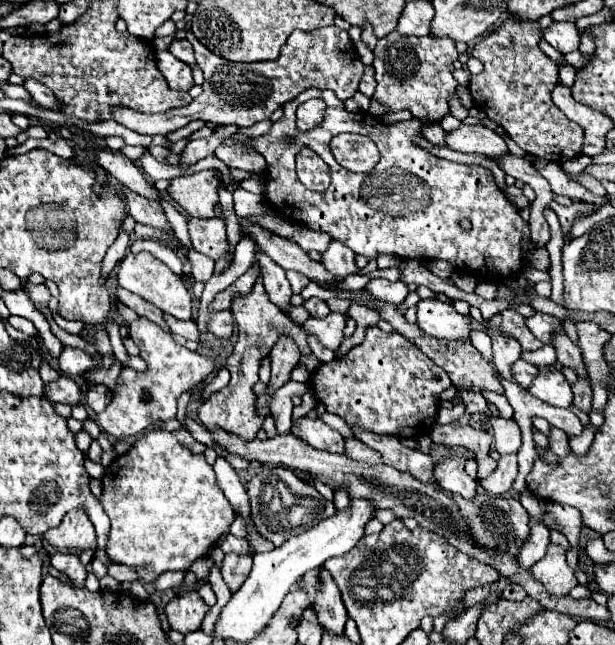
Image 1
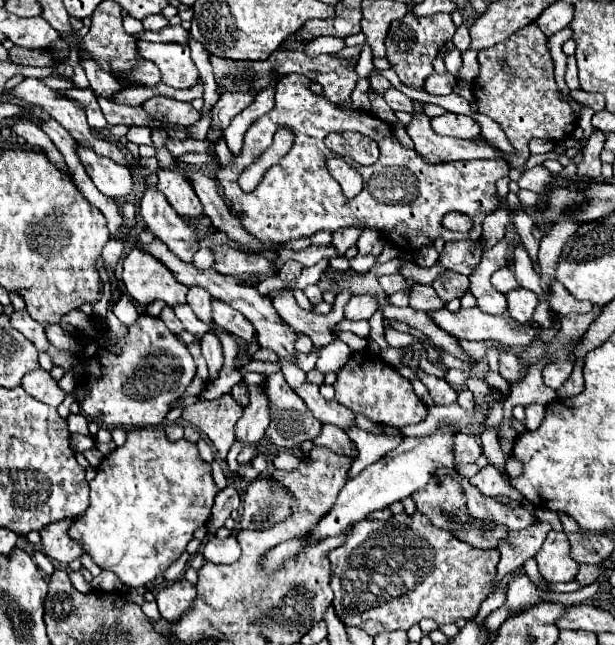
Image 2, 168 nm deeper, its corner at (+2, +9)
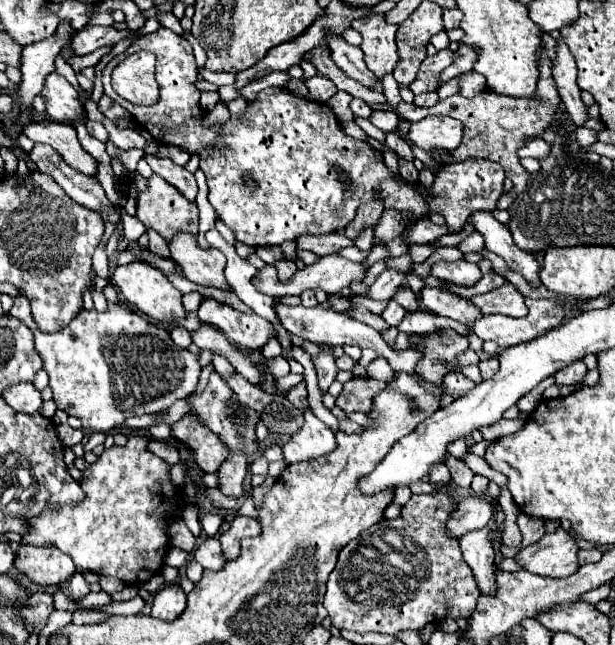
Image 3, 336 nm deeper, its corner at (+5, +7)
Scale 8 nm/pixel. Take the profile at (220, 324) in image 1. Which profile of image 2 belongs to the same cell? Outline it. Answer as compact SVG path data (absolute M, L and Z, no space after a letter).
M217 299L211 301L211 307L213 307L215 325L223 327L227 333L231 333L235 337L241 337L247 343L255 339L257 333L255 333L253 325L241 313L237 313L233 307L229 307L229 305L225 305L225 303L217 301Z

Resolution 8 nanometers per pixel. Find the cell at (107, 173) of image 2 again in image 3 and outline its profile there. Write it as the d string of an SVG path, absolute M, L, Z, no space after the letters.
M38 119L26 125L22 133L36 143L46 143L54 147L62 155L62 159L78 173L84 173L90 177L98 175L98 167L100 167L98 161L88 151L84 151L72 125L54 123L50 119Z

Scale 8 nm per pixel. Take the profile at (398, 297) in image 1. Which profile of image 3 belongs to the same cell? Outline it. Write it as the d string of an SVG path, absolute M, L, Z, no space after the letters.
M424 287L420 291L420 297L424 301L426 311L434 313L434 315L444 315L450 319L456 319L464 325L474 325L474 319L478 319L478 315L482 315L472 303L468 303L466 299L460 299L452 293L446 293L442 289L434 289L434 287Z

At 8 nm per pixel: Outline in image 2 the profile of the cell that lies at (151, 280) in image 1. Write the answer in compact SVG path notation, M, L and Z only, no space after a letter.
M133 247L123 261L121 281L139 305L149 305L157 299L171 307L183 305L189 291L185 285L175 281L173 273L161 261L137 247Z

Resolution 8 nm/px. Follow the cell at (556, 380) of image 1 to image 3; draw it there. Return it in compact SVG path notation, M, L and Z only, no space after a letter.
M582 361L572 363L572 365L564 367L562 371L558 371L558 373L554 375L556 385L574 385L574 383L580 383L580 381L584 379L586 371L588 371L588 369L586 369L586 365L584 365Z

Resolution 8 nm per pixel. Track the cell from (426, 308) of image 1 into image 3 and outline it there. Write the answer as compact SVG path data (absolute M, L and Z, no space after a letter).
M527 297L525 304L529 310L528 317L514 319L502 315L482 315L474 321L472 331L480 339L492 339L500 345L500 349L506 349L510 345L536 339L538 335L544 335L564 321L564 307L560 303L554 303L552 299Z

